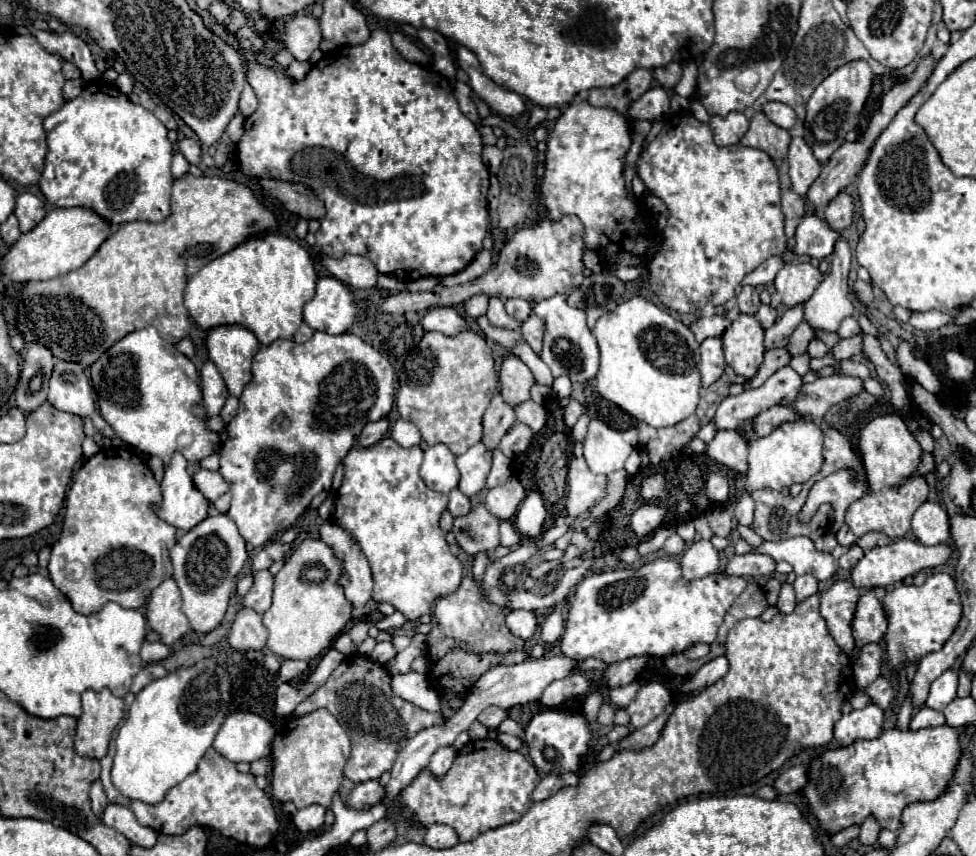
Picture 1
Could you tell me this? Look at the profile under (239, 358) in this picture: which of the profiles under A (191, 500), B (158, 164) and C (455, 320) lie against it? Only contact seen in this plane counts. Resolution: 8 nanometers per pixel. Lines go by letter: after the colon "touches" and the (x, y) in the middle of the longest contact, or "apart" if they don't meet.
A: apart
B: apart
C: apart

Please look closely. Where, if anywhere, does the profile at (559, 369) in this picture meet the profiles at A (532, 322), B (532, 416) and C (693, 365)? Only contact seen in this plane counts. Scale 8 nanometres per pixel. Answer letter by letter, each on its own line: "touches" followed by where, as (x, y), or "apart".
A: touches (543, 331)
B: apart
C: touches (599, 352)

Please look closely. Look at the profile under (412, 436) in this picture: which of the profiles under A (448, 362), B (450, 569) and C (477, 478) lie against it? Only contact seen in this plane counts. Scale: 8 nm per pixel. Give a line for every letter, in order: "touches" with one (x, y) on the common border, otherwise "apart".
A: touches (413, 424)
B: touches (399, 443)
C: apart

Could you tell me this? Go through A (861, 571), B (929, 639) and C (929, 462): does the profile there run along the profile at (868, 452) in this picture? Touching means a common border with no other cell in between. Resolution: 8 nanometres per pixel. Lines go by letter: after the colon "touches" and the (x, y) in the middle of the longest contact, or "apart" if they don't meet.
A: touches (900, 536)
B: apart
C: touches (916, 466)

